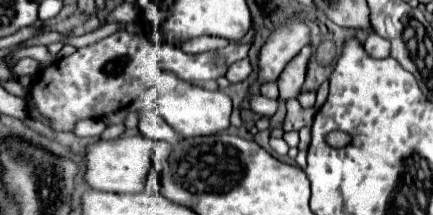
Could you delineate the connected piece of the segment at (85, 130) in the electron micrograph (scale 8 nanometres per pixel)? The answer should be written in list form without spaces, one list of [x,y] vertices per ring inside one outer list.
[[[80,120],[74,128],[74,134],[76,136],[94,136],[94,138],[98,138],[104,128],[106,128],[106,124],[102,120]]]

